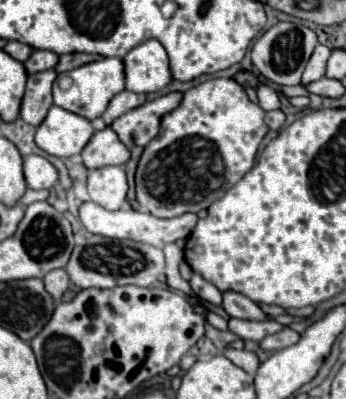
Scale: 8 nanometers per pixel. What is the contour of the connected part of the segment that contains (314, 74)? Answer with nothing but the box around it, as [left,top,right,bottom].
[302,45,330,85]

